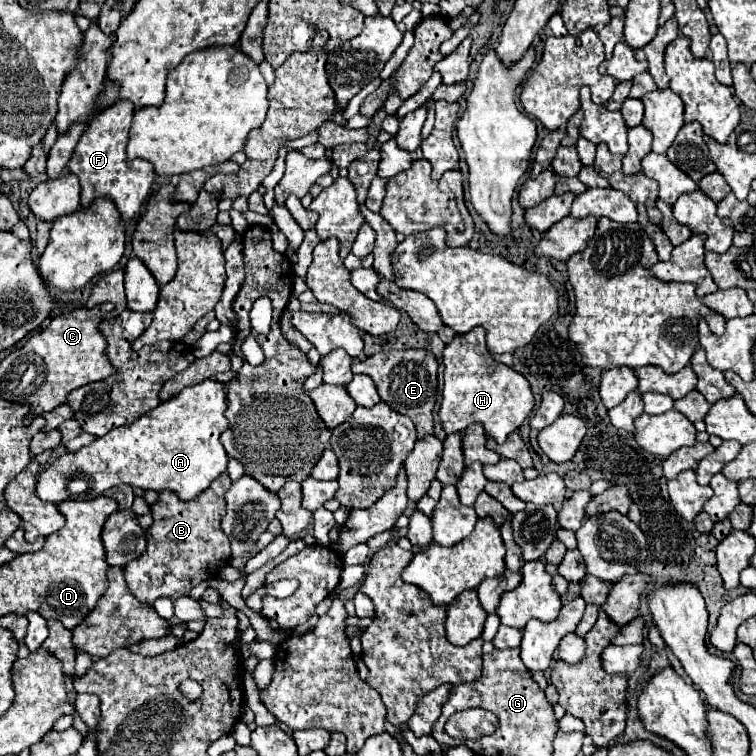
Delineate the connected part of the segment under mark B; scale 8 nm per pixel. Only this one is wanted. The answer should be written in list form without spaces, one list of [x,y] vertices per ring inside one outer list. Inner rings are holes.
[[[222,473],[192,501],[180,501],[170,491],[160,493],[158,501],[150,507],[154,523],[148,529],[146,551],[140,555],[140,559],[134,559],[134,563],[124,567],[126,585],[138,601],[152,605],[158,597],[178,599],[188,595],[192,587],[214,579],[218,571],[230,563],[230,543],[226,533],[220,529],[224,515],[224,493],[230,485],[232,481],[228,473]]]

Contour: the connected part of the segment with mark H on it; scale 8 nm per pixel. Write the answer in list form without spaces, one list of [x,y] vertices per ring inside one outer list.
[[[476,327],[464,335],[456,335],[450,345],[444,349],[444,391],[442,391],[442,405],[440,405],[440,421],[444,431],[458,433],[464,431],[472,423],[480,423],[484,427],[486,437],[492,437],[496,443],[504,443],[506,437],[516,431],[524,419],[532,413],[534,409],[534,395],[530,391],[528,381],[516,373],[512,367],[506,367],[502,363],[496,363],[492,355],[486,349],[486,337],[482,327]]]

